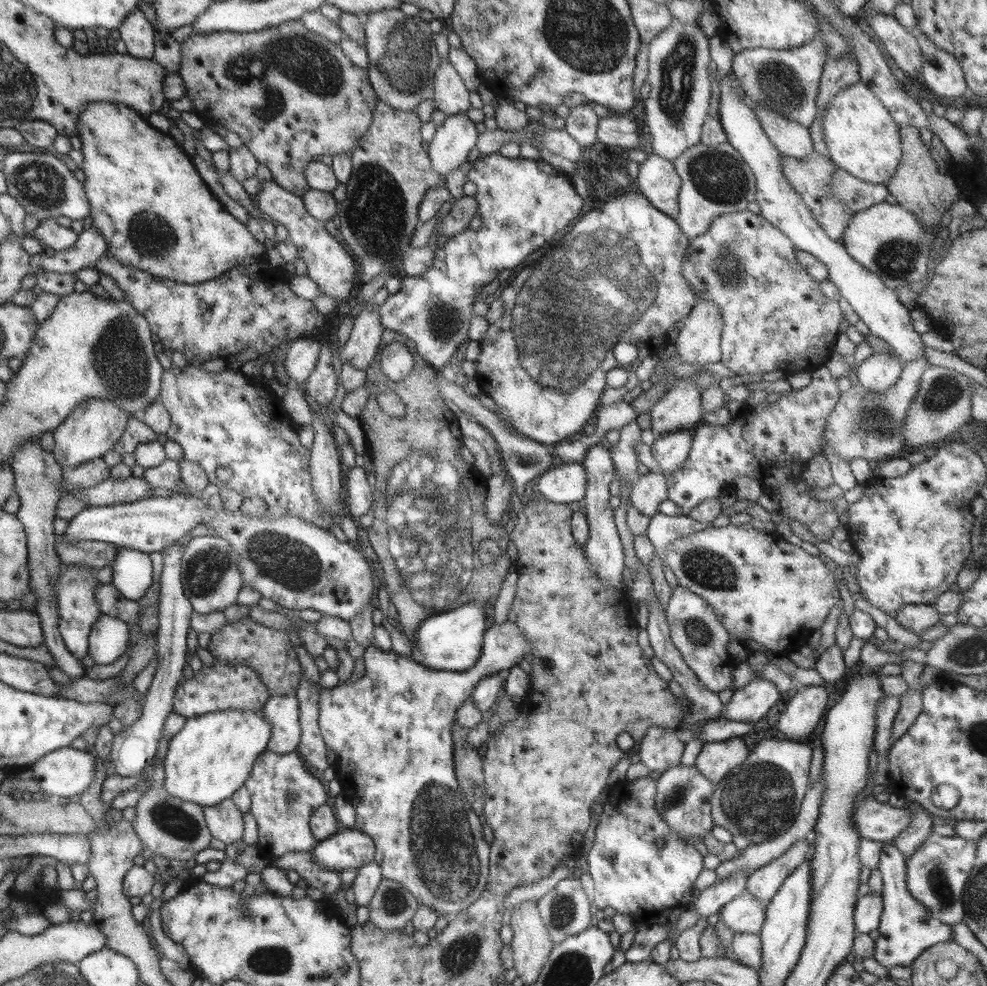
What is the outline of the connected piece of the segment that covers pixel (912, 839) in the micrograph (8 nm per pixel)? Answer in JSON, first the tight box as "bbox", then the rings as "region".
{"bbox":[893,804,934,859],"region":[[[912,804],[910,808],[913,817],[911,825],[903,830],[893,841],[893,845],[908,859],[918,850],[918,847],[930,836],[934,822],[930,819],[928,810]]]}

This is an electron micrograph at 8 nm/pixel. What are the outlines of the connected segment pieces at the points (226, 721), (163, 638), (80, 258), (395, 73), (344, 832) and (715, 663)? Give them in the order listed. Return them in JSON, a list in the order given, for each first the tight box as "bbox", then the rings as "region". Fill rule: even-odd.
[{"bbox":[162,708,271,807],"region":[[[229,708],[188,718],[184,727],[169,740],[162,785],[170,796],[201,807],[216,806],[245,786],[254,762],[262,752],[268,751],[270,735],[271,724],[261,710]]]},{"bbox":[110,546,194,776],"region":[[[170,546],[162,550],[162,574],[160,579],[160,601],[159,602],[159,627],[157,628],[157,654],[159,665],[151,681],[148,692],[143,696],[142,716],[133,722],[132,726],[125,726],[114,736],[110,760],[114,770],[120,776],[136,776],[153,764],[159,741],[161,740],[162,728],[170,712],[173,712],[173,700],[175,690],[179,683],[184,680],[183,668],[186,664],[186,636],[190,630],[190,621],[194,613],[192,604],[186,598],[183,586],[183,574],[181,573],[181,562],[184,554],[184,546]]]},{"bbox":[31,223,107,274],"region":[[[87,223],[86,228],[78,235],[73,247],[56,251],[53,256],[44,252],[31,255],[31,271],[58,272],[75,274],[78,270],[94,267],[98,259],[107,252],[107,244],[93,223]]]},{"bbox":[364,9,441,112],"region":[[[386,9],[365,15],[364,24],[365,24],[365,34],[366,34],[365,48],[366,51],[368,52],[368,61],[370,61],[370,64],[368,64],[368,68],[366,69],[366,71],[371,87],[375,90],[375,93],[377,94],[377,98],[379,98],[379,100],[385,102],[388,106],[391,106],[392,108],[395,108],[398,111],[405,111],[405,112],[416,111],[416,107],[418,106],[418,104],[420,104],[420,102],[422,102],[422,100],[430,100],[433,98],[433,92],[434,92],[433,78],[435,77],[436,70],[438,70],[438,67],[440,67],[440,62],[441,62],[436,44],[434,42],[435,34],[432,33],[429,23],[424,22],[424,20],[422,20],[422,18],[418,16],[416,17],[407,16],[400,9]]]},{"bbox":[310,828,375,871],"region":[[[341,828],[327,839],[318,841],[313,850],[310,850],[310,854],[318,864],[334,870],[342,871],[350,867],[359,868],[375,860],[374,837],[360,829]]]},{"bbox":[665,585,738,692],"region":[[[678,585],[673,588],[665,614],[672,642],[681,652],[686,664],[699,676],[699,681],[715,692],[731,688],[733,681],[731,670],[738,662],[728,655],[726,647],[730,641],[730,635],[726,627],[718,622],[718,617],[706,600]]]}]

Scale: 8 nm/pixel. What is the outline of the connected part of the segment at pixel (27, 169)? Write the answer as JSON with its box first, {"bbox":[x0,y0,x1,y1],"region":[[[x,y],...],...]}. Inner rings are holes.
{"bbox":[2,152,90,222],"region":[[[12,152],[3,157],[2,165],[7,180],[7,193],[16,198],[26,214],[33,214],[38,220],[67,216],[72,220],[87,222],[90,203],[83,184],[56,156],[51,153]]]}

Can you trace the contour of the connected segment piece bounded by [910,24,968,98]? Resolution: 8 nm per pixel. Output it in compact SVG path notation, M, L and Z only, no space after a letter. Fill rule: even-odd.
M918 24L912 28L911 33L917 38L922 50L923 81L936 95L944 98L958 98L966 92L967 82L965 72L954 55L930 43L927 36L920 31Z

